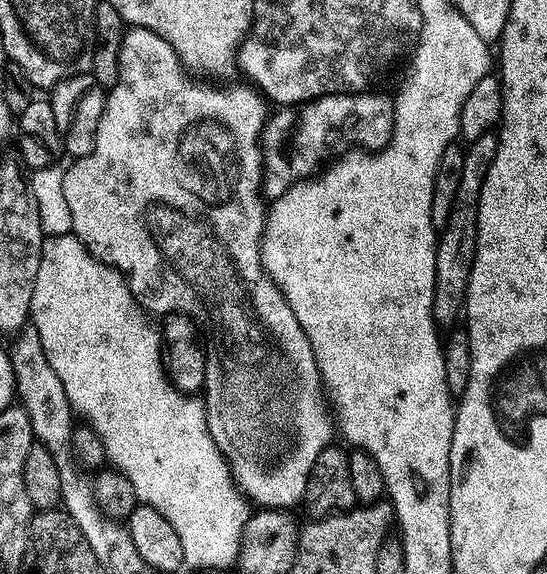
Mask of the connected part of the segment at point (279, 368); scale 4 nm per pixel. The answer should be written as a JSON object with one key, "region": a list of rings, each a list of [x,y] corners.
{"region":[[[133,26],[131,29],[125,30],[123,45],[120,47],[120,78],[117,79],[116,84],[107,92],[106,106],[102,115],[102,121],[98,123],[98,133],[96,134],[96,144],[94,149],[86,157],[69,162],[64,167],[64,176],[62,177],[62,190],[63,196],[66,197],[67,207],[70,208],[71,220],[73,222],[71,234],[78,237],[78,241],[82,241],[82,245],[89,251],[92,256],[100,263],[105,263],[107,267],[112,267],[115,271],[119,271],[124,276],[125,282],[128,283],[129,290],[132,291],[132,298],[136,300],[137,304],[149,316],[160,315],[159,317],[167,317],[169,315],[175,315],[177,313],[181,315],[188,315],[197,324],[212,327],[208,331],[208,339],[212,344],[207,344],[206,354],[204,356],[204,368],[206,369],[206,377],[204,378],[204,385],[202,388],[202,402],[208,413],[208,432],[210,437],[214,441],[214,445],[220,451],[221,457],[228,465],[228,472],[232,476],[232,482],[237,488],[257,508],[260,509],[292,509],[296,503],[299,504],[304,498],[306,493],[306,481],[308,480],[308,474],[310,469],[314,469],[314,461],[318,461],[318,453],[322,453],[322,449],[333,446],[334,439],[332,439],[332,427],[334,431],[334,415],[328,412],[328,403],[330,407],[330,399],[326,394],[326,388],[324,386],[324,378],[320,375],[320,370],[316,364],[316,358],[314,357],[314,349],[310,345],[310,341],[306,337],[306,333],[302,329],[302,325],[298,321],[298,317],[294,317],[294,309],[290,309],[290,305],[286,301],[286,297],[280,291],[280,288],[276,286],[276,283],[266,272],[264,271],[263,257],[261,255],[261,239],[264,235],[264,224],[266,220],[266,199],[260,196],[260,178],[264,175],[264,155],[260,152],[260,134],[264,131],[264,122],[268,119],[268,107],[265,96],[261,94],[259,90],[253,89],[251,86],[243,85],[244,87],[215,87],[212,83],[203,83],[200,79],[191,79],[189,68],[185,66],[183,60],[180,59],[180,54],[173,49],[172,46],[162,38],[158,33],[154,33],[150,29],[145,27]]]}

